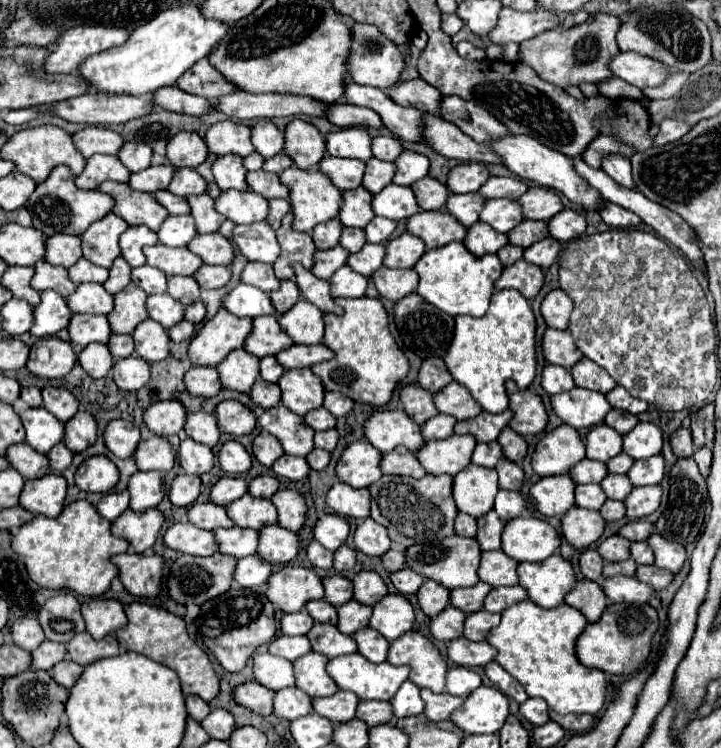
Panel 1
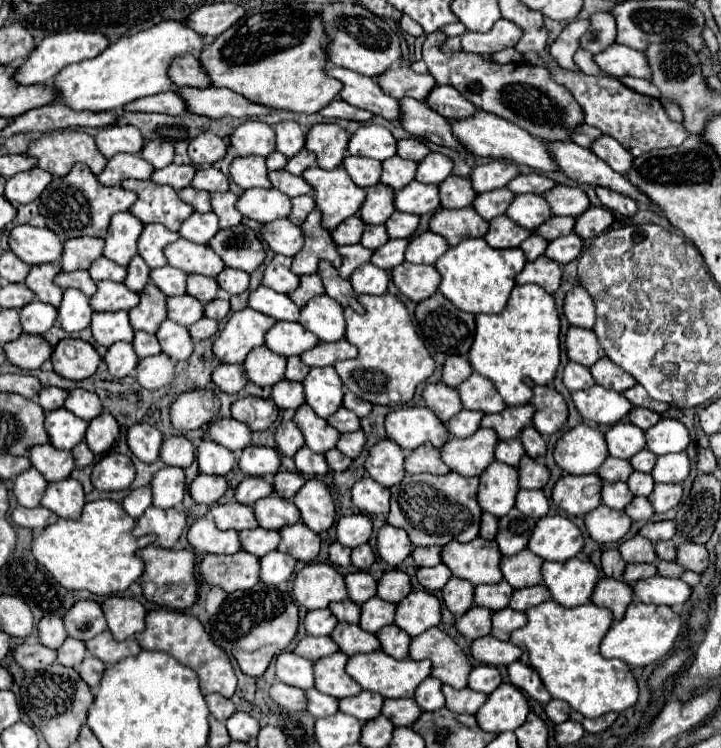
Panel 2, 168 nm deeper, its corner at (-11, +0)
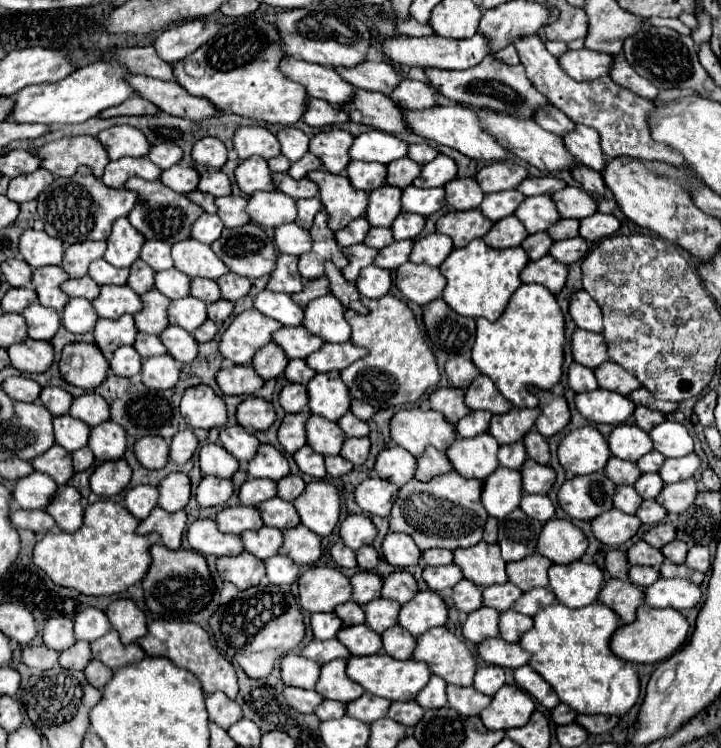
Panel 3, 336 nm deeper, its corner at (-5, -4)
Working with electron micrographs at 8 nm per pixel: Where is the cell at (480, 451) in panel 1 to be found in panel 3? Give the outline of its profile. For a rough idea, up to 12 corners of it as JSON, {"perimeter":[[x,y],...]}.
{"perimeter":[[523,441],[501,445],[499,463],[521,469],[527,451]]}

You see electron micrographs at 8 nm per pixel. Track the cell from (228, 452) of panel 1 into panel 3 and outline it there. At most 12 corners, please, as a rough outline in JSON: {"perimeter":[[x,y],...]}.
{"perimeter":[[261,445],[255,459],[247,463],[249,477],[255,473],[289,475],[289,463],[273,445]]}

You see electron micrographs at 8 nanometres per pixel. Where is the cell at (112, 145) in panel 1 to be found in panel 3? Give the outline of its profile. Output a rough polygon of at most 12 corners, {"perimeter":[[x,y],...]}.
{"perimeter":[[129,125],[97,135],[111,159],[145,157],[151,149],[141,131]]}

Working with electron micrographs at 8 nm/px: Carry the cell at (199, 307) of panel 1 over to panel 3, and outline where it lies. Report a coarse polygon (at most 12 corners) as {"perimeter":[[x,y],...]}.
{"perimeter":[[231,301],[209,305],[209,319],[223,323],[233,313]]}

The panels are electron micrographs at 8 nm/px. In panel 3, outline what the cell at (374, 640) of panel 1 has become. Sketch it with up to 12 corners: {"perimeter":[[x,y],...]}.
{"perimeter":[[399,625],[383,635],[383,649],[395,659],[411,659],[417,639]]}

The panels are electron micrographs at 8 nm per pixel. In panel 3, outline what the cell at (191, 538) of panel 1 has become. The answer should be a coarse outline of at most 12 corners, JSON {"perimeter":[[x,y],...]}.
{"perimeter":[[197,519],[189,545],[203,555],[239,555],[239,535],[221,533],[213,519]]}

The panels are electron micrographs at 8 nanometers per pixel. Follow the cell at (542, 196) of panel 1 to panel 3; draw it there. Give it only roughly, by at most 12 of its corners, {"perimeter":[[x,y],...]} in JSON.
{"perimeter":[[581,187],[553,195],[561,217],[583,219],[597,211]]}

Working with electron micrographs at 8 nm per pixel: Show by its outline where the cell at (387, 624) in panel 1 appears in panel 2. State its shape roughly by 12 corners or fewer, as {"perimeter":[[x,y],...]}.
{"perimeter":[[411,591],[395,611],[395,625],[411,637],[439,625],[441,603]]}

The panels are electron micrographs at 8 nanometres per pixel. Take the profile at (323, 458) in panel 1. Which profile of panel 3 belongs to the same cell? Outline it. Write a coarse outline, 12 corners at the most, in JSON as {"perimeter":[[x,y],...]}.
{"perimeter":[[341,455],[325,457],[331,477],[343,477],[353,469],[353,463]]}

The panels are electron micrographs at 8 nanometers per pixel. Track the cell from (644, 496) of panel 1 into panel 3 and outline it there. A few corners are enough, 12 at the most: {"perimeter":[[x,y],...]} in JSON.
{"perimeter":[[695,479],[665,485],[657,501],[667,513],[693,505],[701,485]]}

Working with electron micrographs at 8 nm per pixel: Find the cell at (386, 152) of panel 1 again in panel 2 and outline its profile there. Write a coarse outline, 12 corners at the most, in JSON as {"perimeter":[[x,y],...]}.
{"perimeter":[[419,139],[397,141],[397,155],[421,161],[429,147]]}

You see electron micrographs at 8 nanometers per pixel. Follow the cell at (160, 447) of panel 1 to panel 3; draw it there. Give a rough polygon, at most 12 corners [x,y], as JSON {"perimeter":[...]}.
{"perimeter":[[193,429],[179,431],[171,441],[171,459],[187,463],[197,451]]}

